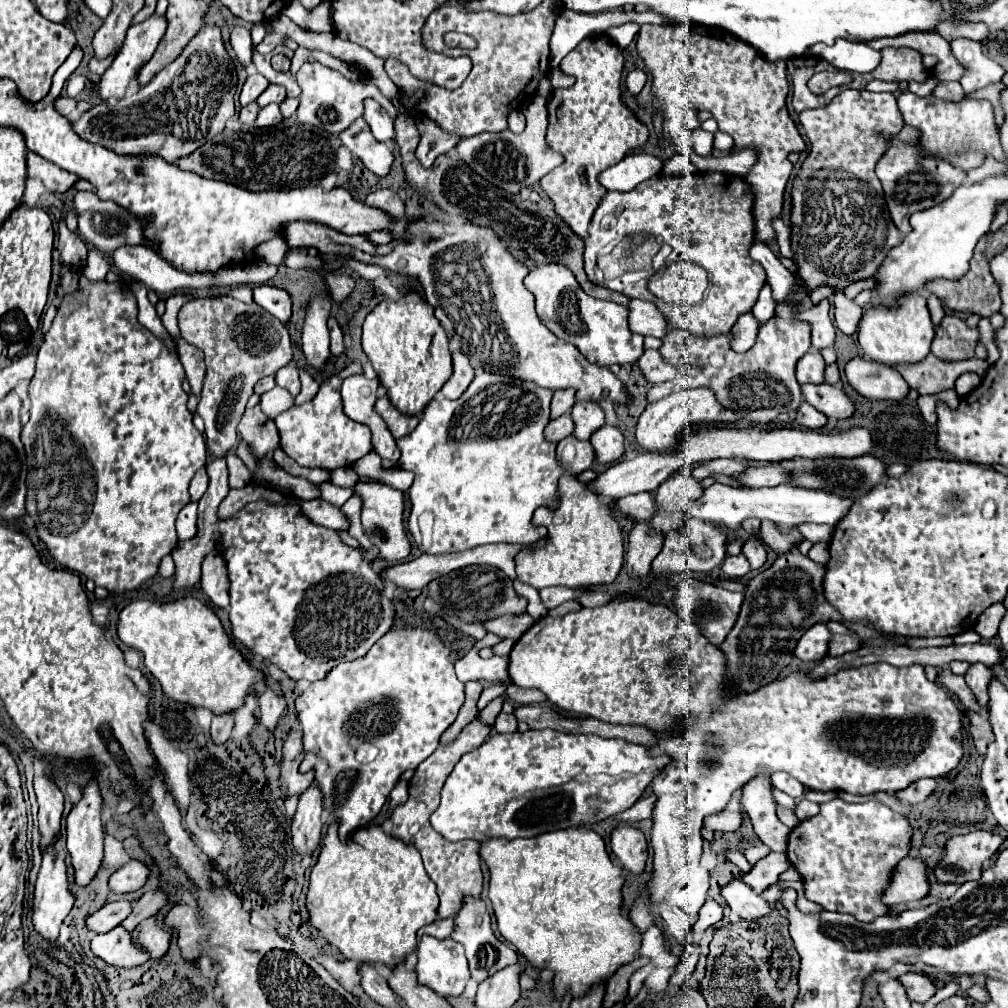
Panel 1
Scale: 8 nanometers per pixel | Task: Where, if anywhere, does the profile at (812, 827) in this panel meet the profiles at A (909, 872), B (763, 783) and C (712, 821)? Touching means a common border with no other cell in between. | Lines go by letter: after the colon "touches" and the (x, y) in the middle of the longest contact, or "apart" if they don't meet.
A: touches (889, 881)
B: touches (787, 841)
C: apart

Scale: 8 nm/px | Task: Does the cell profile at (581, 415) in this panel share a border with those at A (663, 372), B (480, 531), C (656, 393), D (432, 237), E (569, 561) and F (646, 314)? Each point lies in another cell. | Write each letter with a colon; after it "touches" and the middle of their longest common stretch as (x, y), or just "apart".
A: apart
B: apart
C: apart
D: touches (588, 399)
E: apart
F: apart

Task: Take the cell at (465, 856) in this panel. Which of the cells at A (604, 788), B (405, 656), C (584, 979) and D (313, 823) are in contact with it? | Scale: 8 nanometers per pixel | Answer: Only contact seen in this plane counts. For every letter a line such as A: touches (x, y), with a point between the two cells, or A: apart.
A: touches (440, 801)
B: touches (427, 757)
C: touches (480, 856)
D: apart

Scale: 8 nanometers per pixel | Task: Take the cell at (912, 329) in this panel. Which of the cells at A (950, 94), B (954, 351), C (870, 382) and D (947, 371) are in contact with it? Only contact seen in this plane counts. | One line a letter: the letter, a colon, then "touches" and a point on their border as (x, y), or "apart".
A: apart
B: touches (932, 339)
C: touches (876, 361)
D: touches (913, 362)

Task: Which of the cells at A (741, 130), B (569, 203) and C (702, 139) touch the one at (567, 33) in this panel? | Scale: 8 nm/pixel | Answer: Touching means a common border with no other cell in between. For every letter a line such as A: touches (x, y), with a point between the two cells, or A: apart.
A: touches (656, 24)
B: touches (578, 43)
C: apart

